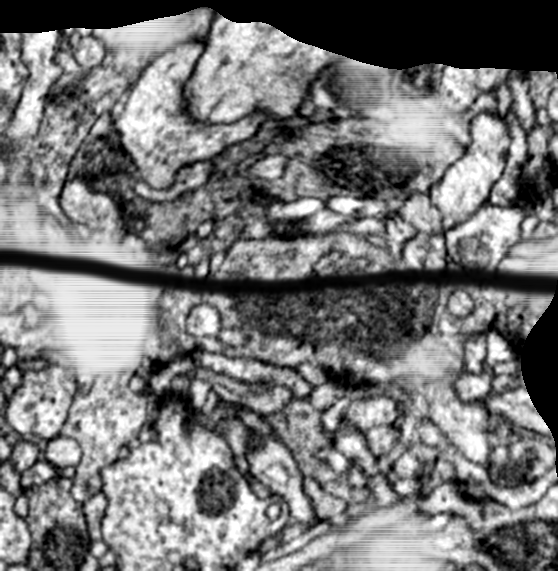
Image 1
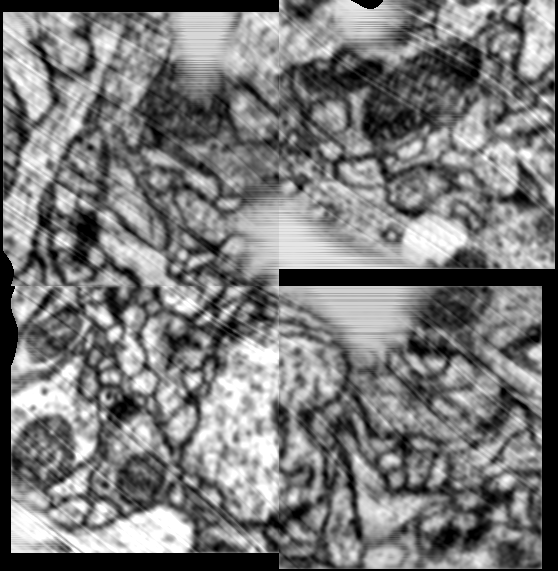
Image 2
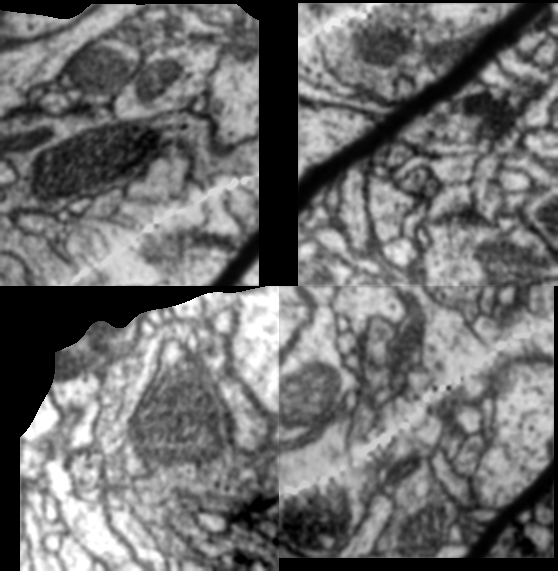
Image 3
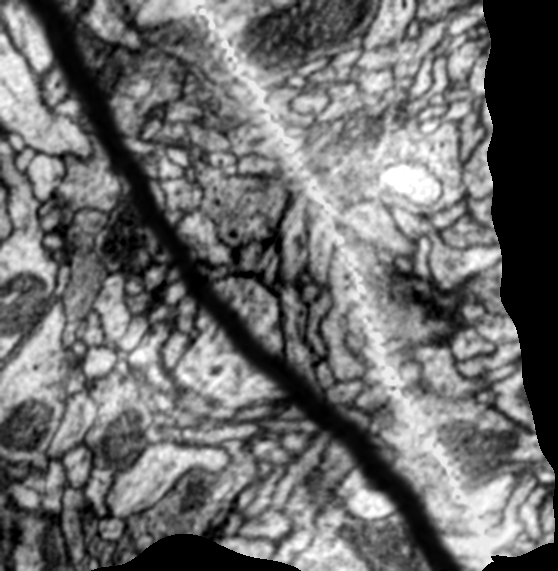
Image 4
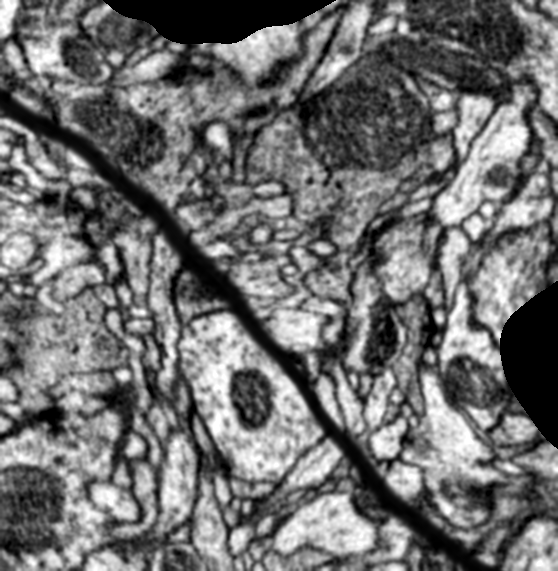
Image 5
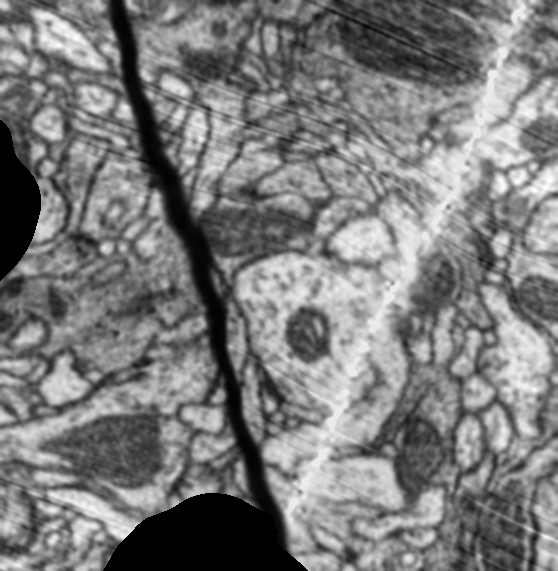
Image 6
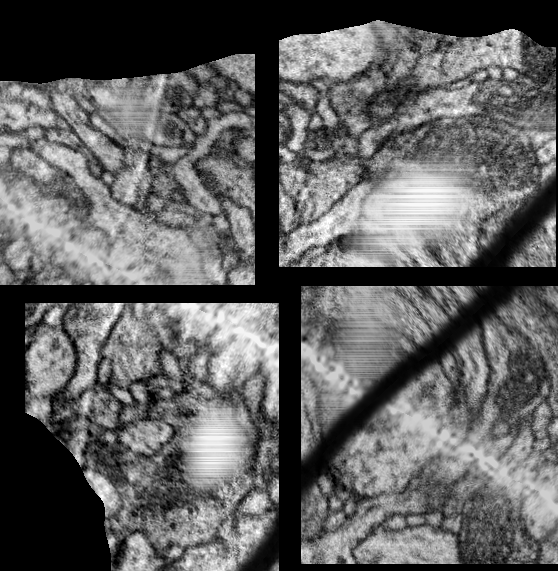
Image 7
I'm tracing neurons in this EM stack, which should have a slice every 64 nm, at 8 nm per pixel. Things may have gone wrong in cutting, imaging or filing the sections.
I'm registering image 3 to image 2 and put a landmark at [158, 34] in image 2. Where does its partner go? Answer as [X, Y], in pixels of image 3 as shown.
[147, 345]

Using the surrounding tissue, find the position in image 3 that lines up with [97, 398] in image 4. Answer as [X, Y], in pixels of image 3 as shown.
[398, 493]

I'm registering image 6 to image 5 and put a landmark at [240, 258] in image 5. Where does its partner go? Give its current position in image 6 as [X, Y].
[325, 152]

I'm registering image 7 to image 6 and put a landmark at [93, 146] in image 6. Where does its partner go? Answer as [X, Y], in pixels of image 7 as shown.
[60, 273]

